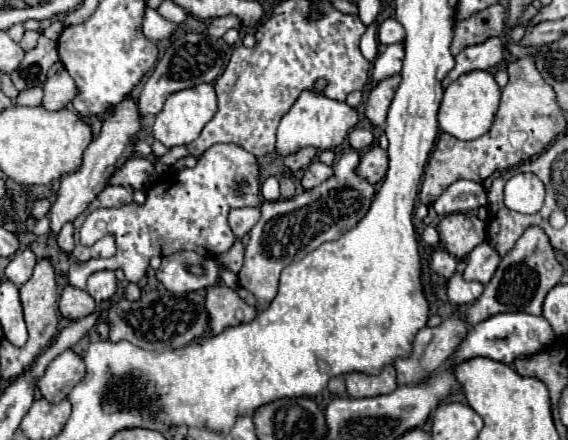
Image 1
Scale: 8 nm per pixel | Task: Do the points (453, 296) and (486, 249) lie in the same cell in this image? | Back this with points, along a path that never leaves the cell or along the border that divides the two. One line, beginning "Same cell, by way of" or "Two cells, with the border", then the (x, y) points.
Two cells, with the border (465, 259), (467, 261), (467, 264), (466, 270), (464, 270), (464, 274), (462, 274), (463, 279), (467, 281), (481, 282), (483, 285), (485, 285)

